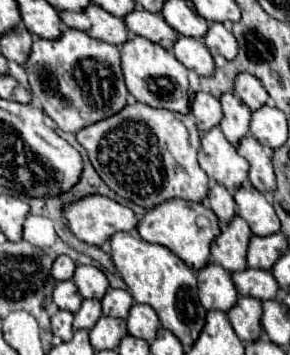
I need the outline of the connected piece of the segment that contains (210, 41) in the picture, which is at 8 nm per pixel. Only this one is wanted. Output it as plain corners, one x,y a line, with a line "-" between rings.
211,22
205,34
205,44
213,54
221,54
227,60
233,60
237,54
237,40
221,22

